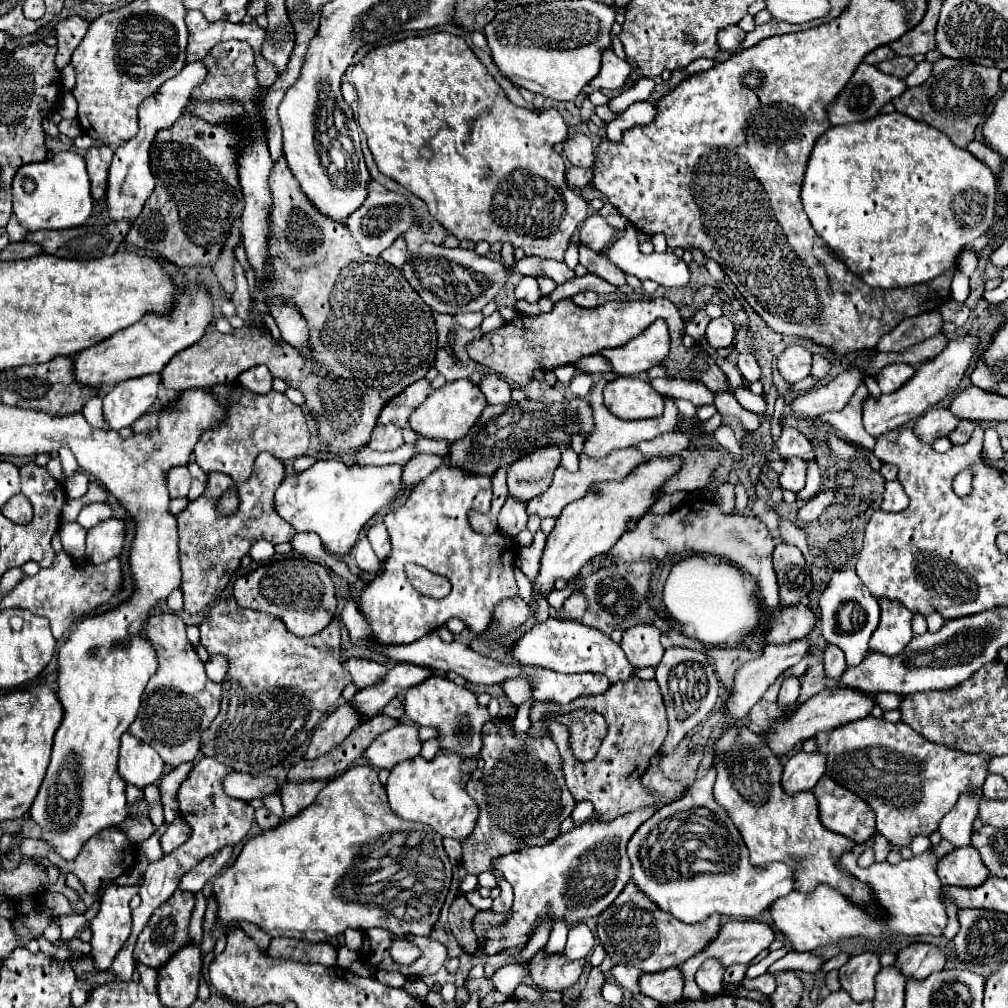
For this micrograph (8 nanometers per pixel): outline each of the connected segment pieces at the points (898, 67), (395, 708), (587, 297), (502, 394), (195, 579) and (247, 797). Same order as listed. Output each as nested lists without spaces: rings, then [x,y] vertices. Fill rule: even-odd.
[[[896,56],[894,60],[884,60],[884,62],[876,64],[876,68],[880,72],[896,76],[896,78],[906,78],[906,74],[910,74],[910,70],[914,70],[914,66],[916,66],[916,62],[906,56]]]
[[[395,698],[386,705],[383,714],[394,719],[400,719],[405,714],[404,705],[398,698]]]
[[[578,292],[572,300],[582,308],[596,308],[598,306],[598,294],[596,292]]]
[[[490,374],[490,376],[484,376],[482,382],[480,382],[480,390],[484,392],[488,404],[504,404],[504,402],[510,402],[510,386],[504,378],[496,376],[496,374]]]
[[[262,452],[254,462],[254,470],[250,478],[242,484],[236,484],[228,474],[212,472],[208,474],[206,494],[188,504],[184,512],[178,514],[178,534],[180,534],[180,564],[182,564],[182,592],[184,592],[184,610],[190,614],[202,612],[212,600],[220,596],[220,592],[230,582],[232,574],[240,566],[240,558],[248,554],[250,546],[256,540],[268,540],[272,544],[290,542],[296,534],[294,528],[278,516],[274,510],[274,494],[284,478],[284,464]],[[234,488],[238,494],[238,510],[230,516],[218,516],[216,502],[220,496]]]
[[[232,772],[224,778],[224,790],[232,798],[250,802],[254,798],[264,798],[268,794],[278,794],[280,784],[268,776],[252,776],[244,772]]]

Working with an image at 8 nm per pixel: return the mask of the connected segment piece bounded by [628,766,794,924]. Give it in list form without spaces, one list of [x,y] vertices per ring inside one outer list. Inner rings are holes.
[[[710,766],[706,776],[696,780],[684,798],[658,810],[628,842],[632,882],[660,910],[686,924],[704,922],[714,912],[730,918],[758,918],[778,898],[794,890],[792,870],[784,862],[768,864],[768,868],[750,866],[748,848],[738,828],[712,796],[714,780],[716,768]],[[688,834],[704,834],[704,842],[686,842]],[[704,846],[714,848],[714,864],[698,858],[696,852]]]

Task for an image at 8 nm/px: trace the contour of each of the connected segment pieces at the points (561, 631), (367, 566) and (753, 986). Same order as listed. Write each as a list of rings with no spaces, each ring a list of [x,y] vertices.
[[[548,620],[546,624],[538,624],[530,628],[512,648],[512,656],[518,664],[540,666],[562,674],[580,674],[580,672],[598,672],[604,674],[612,684],[626,682],[634,676],[634,666],[630,666],[624,650],[612,642],[610,636],[584,626],[580,622],[562,622],[562,620]]]
[[[360,538],[352,550],[354,554],[354,560],[356,564],[362,568],[362,570],[368,570],[368,572],[376,572],[378,566],[380,566],[380,560],[376,558],[374,550],[370,548],[370,542],[368,538]]]
[[[767,972],[755,979],[745,977],[741,985],[748,990],[758,990],[765,996],[770,996],[776,989],[775,975]]]

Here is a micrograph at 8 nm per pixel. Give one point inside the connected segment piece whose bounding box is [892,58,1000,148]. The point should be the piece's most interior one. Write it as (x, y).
(954, 99)

